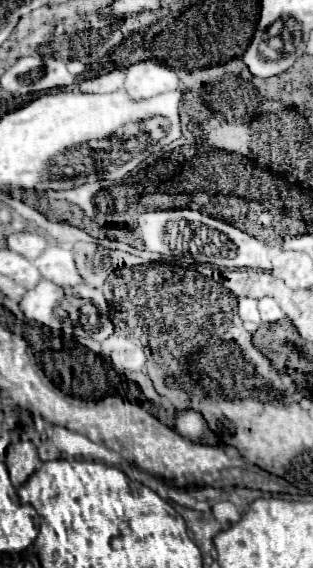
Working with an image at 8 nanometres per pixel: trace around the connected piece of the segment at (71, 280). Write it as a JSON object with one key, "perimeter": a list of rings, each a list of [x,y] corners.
{"perimeter":[[[48,246],[36,260],[34,266],[40,270],[40,274],[48,280],[52,280],[58,286],[74,286],[80,284],[82,278],[78,276],[78,270],[74,266],[74,256],[70,248],[64,246]]]}

